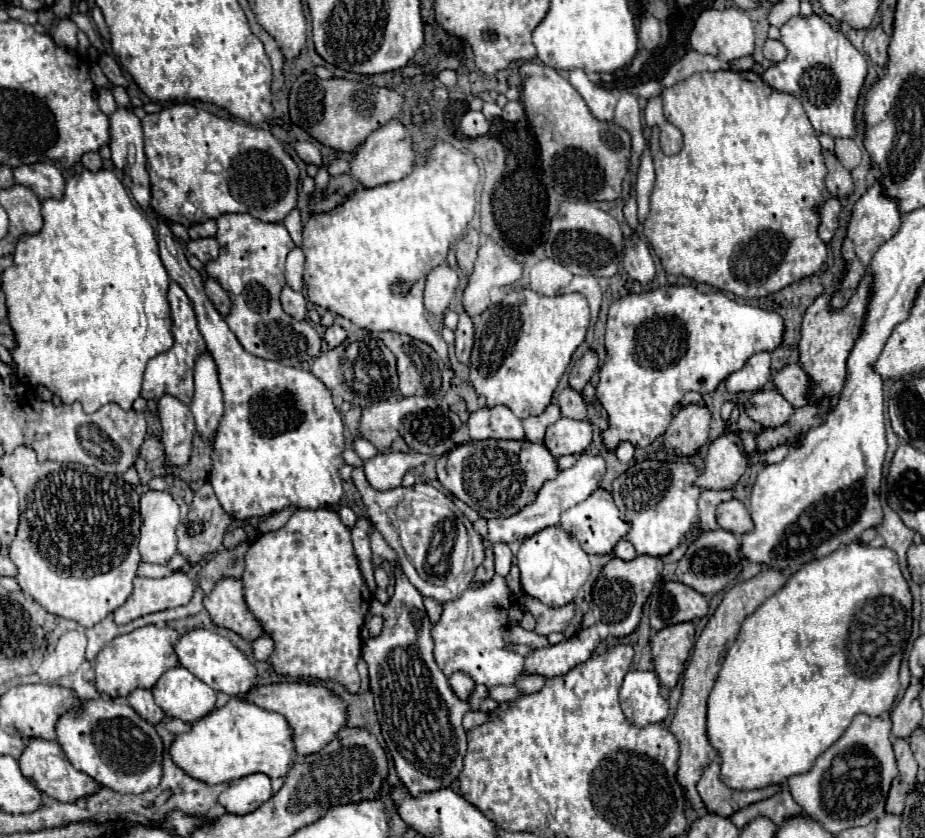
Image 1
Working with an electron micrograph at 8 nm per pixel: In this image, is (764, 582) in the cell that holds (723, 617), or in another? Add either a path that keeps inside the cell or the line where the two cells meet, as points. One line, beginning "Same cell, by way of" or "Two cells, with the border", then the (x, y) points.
Same cell, by way of (737, 591)

